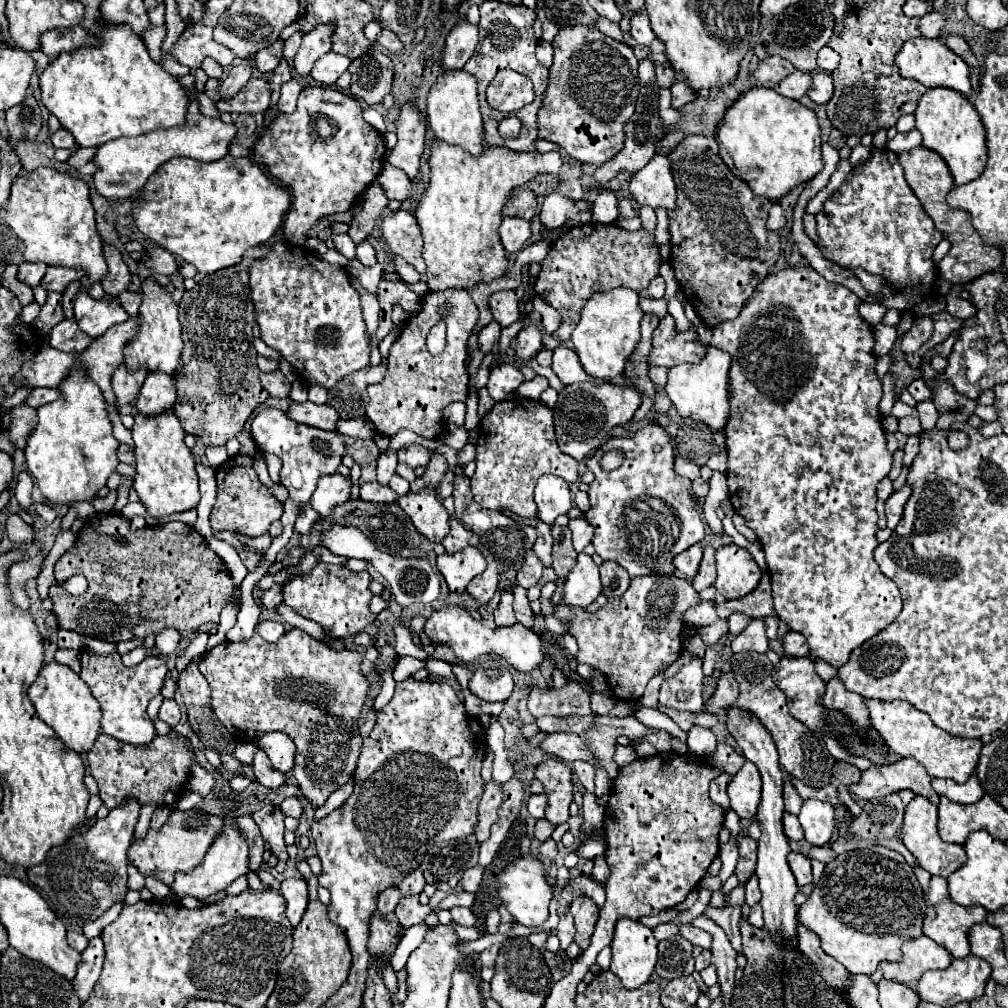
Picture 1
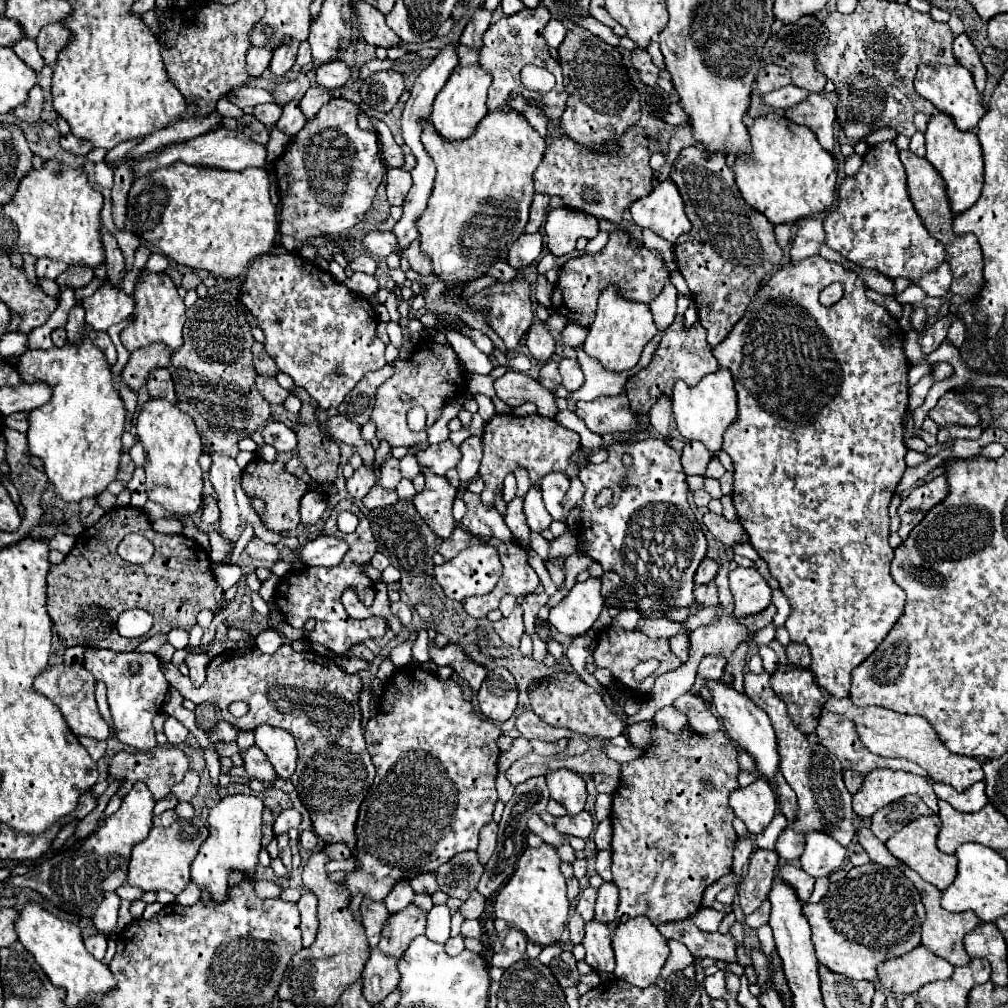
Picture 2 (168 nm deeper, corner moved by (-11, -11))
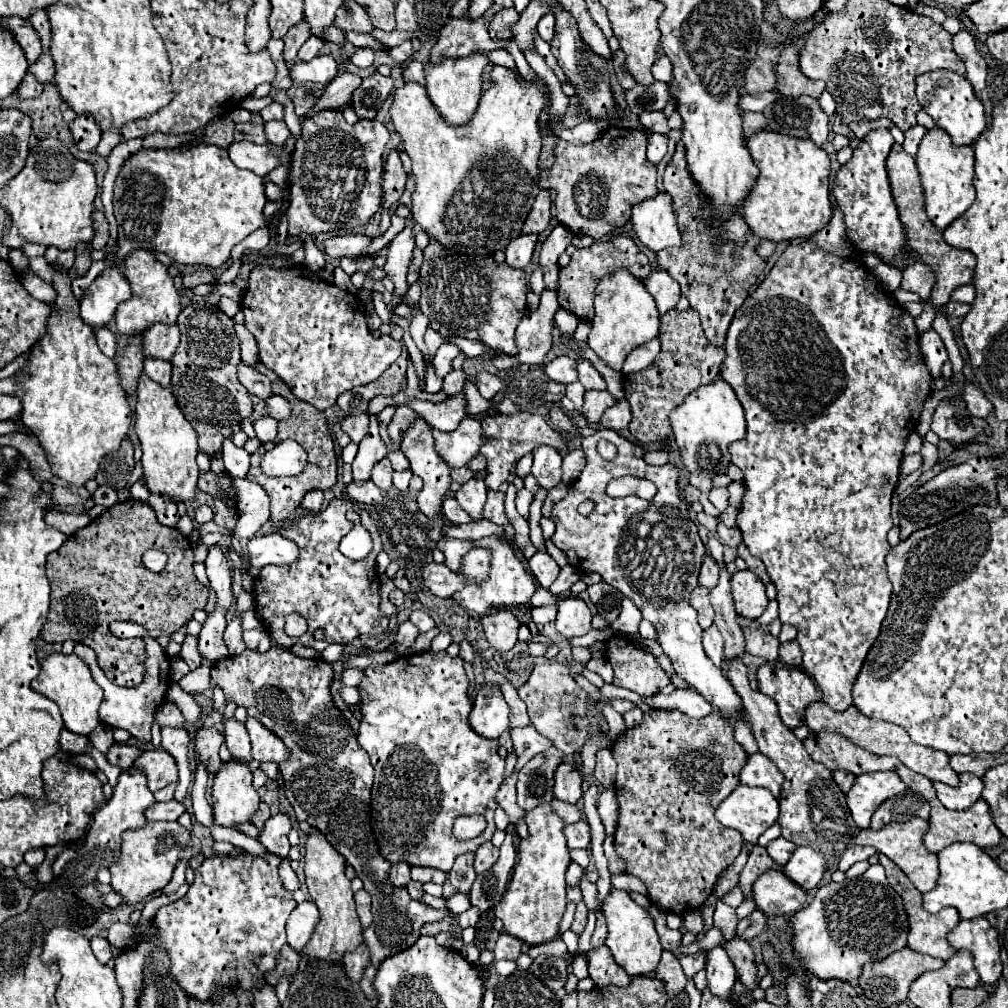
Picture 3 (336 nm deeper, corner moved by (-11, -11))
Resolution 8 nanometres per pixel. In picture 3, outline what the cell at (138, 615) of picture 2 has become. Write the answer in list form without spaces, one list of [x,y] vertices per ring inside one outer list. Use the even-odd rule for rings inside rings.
[[[111,623],[109,625],[111,633],[115,637],[143,637],[145,639],[145,651],[147,651],[147,659],[145,659],[145,675],[143,675],[143,681],[135,687],[119,687],[115,683],[111,683],[105,675],[105,671],[97,665],[97,657],[95,657],[95,651],[83,643],[75,645],[75,655],[79,659],[83,659],[91,673],[93,673],[93,679],[95,683],[105,691],[105,699],[101,703],[101,709],[99,709],[99,717],[103,723],[107,723],[109,727],[121,727],[125,731],[129,731],[137,741],[141,743],[149,743],[151,741],[151,725],[153,725],[153,713],[155,709],[165,701],[165,695],[167,695],[167,689],[171,685],[171,677],[169,677],[169,657],[165,655],[165,651],[161,649],[161,645],[149,637],[145,633],[145,627],[139,625],[139,623]]]

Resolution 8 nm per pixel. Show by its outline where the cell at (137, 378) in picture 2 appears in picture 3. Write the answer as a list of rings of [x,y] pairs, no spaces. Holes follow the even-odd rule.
[[[153,325],[149,331],[143,333],[141,337],[141,351],[145,357],[155,357],[155,359],[171,359],[175,349],[179,347],[179,329],[167,327],[167,325]]]

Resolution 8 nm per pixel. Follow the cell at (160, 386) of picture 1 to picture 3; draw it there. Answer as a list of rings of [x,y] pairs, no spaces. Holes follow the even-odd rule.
[[[145,357],[145,369],[143,369],[143,373],[147,373],[149,379],[157,381],[163,387],[171,385],[171,363],[169,361]]]

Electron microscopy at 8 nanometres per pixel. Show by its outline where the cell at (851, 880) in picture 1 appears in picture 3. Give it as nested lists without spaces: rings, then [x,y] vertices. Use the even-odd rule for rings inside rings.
[[[871,865],[861,877],[819,887],[811,905],[793,915],[793,951],[819,979],[857,983],[863,965],[881,961],[907,947],[907,911],[899,893],[889,887],[885,869]]]

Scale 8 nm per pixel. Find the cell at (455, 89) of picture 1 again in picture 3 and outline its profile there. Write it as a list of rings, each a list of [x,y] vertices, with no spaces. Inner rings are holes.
[[[469,55],[469,57],[461,57],[461,59],[445,59],[435,67],[425,65],[425,79],[427,79],[427,95],[431,99],[431,103],[435,105],[435,109],[439,111],[439,115],[443,117],[443,121],[451,127],[459,127],[461,123],[467,123],[473,113],[479,107],[481,101],[481,93],[483,93],[483,73],[485,67],[489,65],[489,59],[483,55]]]

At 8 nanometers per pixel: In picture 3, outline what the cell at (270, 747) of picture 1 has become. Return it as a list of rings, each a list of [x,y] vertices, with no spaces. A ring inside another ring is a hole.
[[[247,717],[245,727],[249,731],[251,737],[251,747],[253,747],[253,759],[263,763],[263,761],[273,761],[277,765],[285,763],[289,759],[289,751],[287,745],[275,735],[271,733],[267,727],[263,727],[263,723],[259,723],[253,717]]]

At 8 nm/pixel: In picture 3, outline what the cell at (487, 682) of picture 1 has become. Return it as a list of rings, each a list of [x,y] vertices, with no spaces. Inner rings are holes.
[[[485,683],[477,693],[469,715],[471,727],[483,737],[499,737],[509,729],[509,705],[503,699],[499,683]]]

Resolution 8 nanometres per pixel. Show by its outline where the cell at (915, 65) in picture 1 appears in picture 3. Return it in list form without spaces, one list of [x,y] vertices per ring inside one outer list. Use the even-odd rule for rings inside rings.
[[[939,69],[939,71],[917,75],[915,83],[917,83],[919,103],[933,117],[935,125],[945,129],[951,135],[955,145],[971,145],[981,135],[981,131],[987,125],[985,113],[983,113],[983,103],[975,95],[971,83],[967,83],[967,79],[963,75],[957,75],[947,69]]]

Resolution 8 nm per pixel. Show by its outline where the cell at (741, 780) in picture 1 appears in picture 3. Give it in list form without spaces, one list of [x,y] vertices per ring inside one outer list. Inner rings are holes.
[[[739,785],[715,811],[715,817],[731,829],[737,829],[747,843],[757,843],[757,837],[767,831],[779,817],[779,801],[771,795],[771,791],[761,789],[761,787],[747,787]]]

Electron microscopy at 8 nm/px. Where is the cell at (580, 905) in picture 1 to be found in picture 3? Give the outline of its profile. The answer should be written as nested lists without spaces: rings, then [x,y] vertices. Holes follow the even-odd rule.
[[[607,945],[587,951],[585,957],[589,961],[589,977],[595,981],[597,987],[629,985],[629,975],[615,963]]]

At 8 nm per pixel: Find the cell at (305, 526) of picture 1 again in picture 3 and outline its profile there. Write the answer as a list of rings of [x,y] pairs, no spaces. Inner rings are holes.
[[[309,491],[309,493],[303,497],[301,505],[303,505],[303,509],[317,513],[317,511],[321,509],[321,505],[323,505],[323,491]]]

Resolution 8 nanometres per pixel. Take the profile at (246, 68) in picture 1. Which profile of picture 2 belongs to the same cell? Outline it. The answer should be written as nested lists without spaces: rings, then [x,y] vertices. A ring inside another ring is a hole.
[[[249,47],[247,51],[247,71],[253,77],[261,77],[261,73],[269,67],[273,51],[269,47]]]

